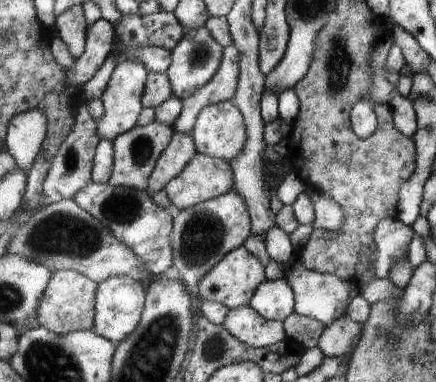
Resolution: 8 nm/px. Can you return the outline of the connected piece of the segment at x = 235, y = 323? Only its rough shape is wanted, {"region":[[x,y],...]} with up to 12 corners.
{"region":[[250,305],[223,326],[244,345],[266,349],[288,339],[284,323]]}

